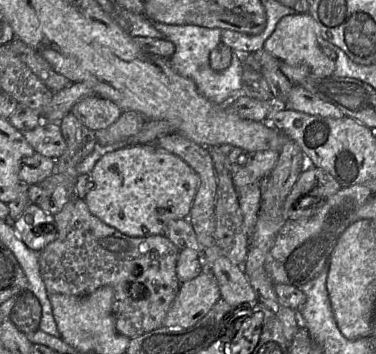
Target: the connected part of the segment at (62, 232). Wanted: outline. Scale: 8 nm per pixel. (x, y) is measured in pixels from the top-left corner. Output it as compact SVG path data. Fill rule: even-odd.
M73 197L54 215L57 237L40 252L40 273L49 294L86 296L98 288L110 286L114 290L112 312L117 331L131 338L139 337L163 326L169 308L174 302L180 282L176 267L180 249L164 235L147 237L127 236L94 216L85 201Z

